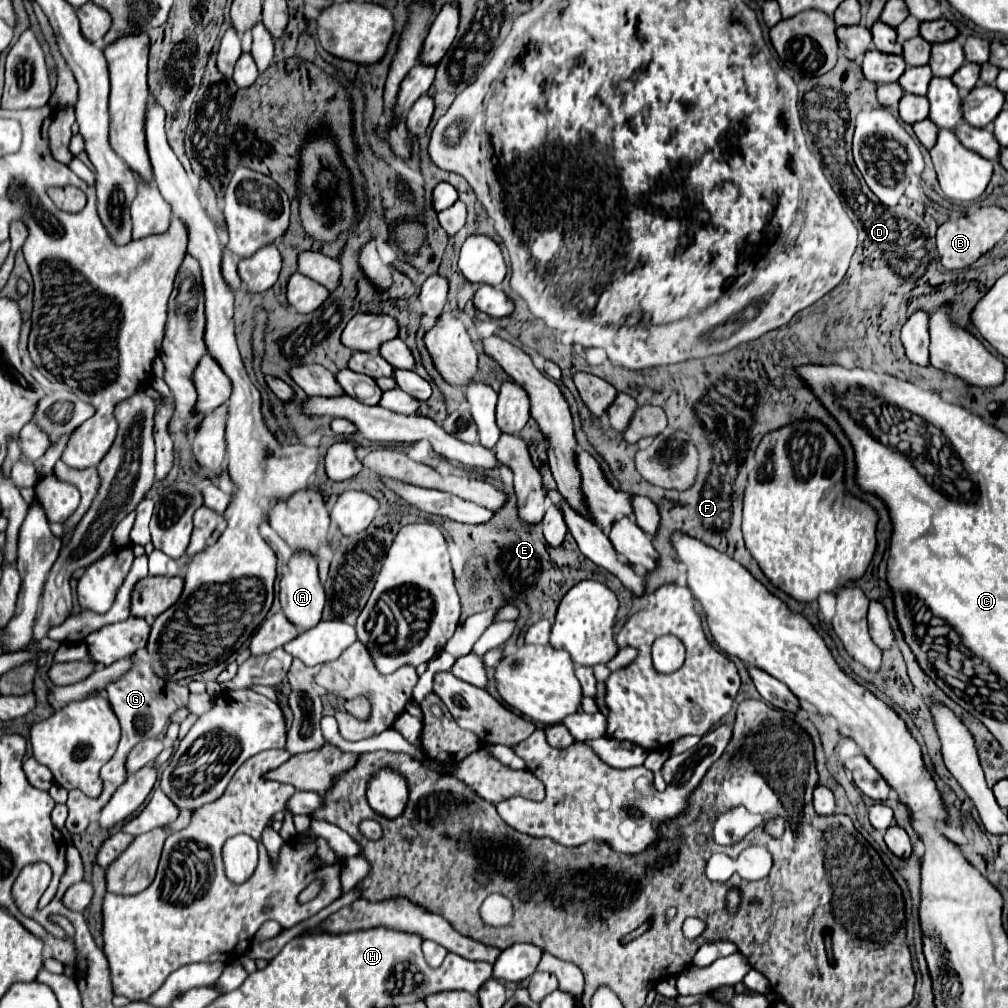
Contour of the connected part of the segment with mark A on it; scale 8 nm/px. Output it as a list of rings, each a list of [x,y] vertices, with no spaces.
[[[296,551],[288,561],[288,573],[280,579],[280,603],[286,617],[298,627],[300,633],[318,625],[326,597],[318,577],[318,559],[310,551]]]

